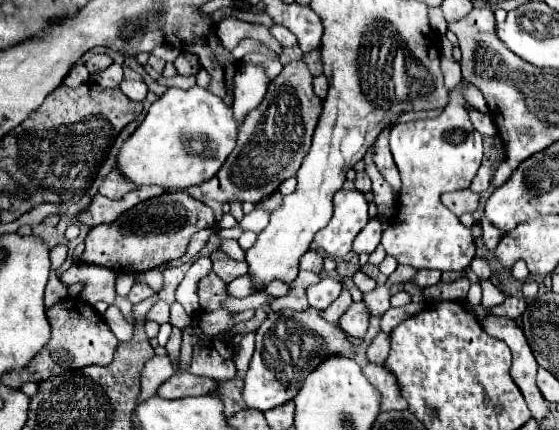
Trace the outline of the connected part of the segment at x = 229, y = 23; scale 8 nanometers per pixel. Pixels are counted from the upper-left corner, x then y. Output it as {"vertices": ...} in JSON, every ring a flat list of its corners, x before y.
{"vertices":[[226,16,217,24,215,32,227,51,233,51,241,39,249,37,271,47,275,53,281,53,281,45,271,37,264,25,248,23,235,16]]}

